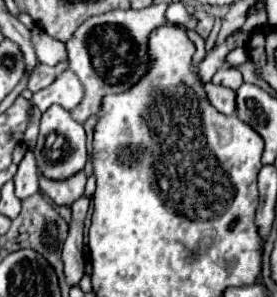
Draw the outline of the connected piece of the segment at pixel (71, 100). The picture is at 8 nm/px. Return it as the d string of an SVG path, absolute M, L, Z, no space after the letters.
M65 69L63 73L59 73L55 77L55 81L49 87L33 93L31 103L41 113L47 111L53 103L61 105L67 111L71 111L73 107L77 107L81 103L81 99L83 99L83 85L79 83L79 79L77 79L77 75L73 71Z

